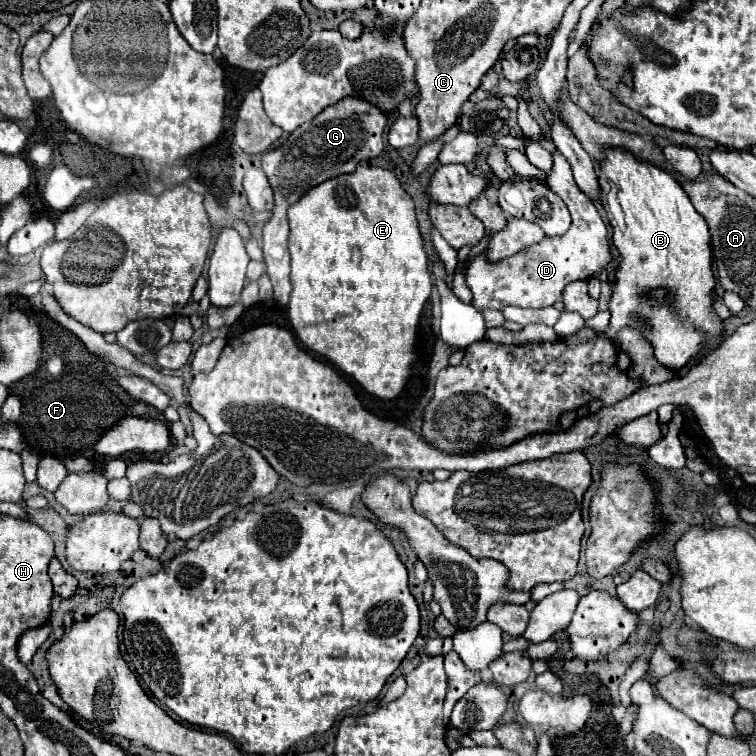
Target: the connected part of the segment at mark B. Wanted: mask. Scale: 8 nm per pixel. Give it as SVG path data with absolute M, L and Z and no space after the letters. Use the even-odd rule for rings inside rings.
M608 146L604 152L606 152L606 158L600 164L600 176L598 176L603 191L601 202L607 202L606 196L609 191L615 195L624 216L625 228L619 227L620 230L614 230L614 236L612 236L612 242L618 248L622 260L616 266L614 290L612 290L612 298L608 304L608 310L611 312L608 326L610 330L604 331L603 335L616 344L618 352L622 352L618 332L624 326L640 332L644 328L644 324L648 324L650 330L646 330L642 334L642 338L650 342L650 346L654 350L654 358L664 368L678 372L694 358L702 358L706 354L704 344L708 340L724 336L724 320L712 308L716 280L714 280L714 272L712 272L712 250L710 250L708 226L706 226L704 218L692 206L692 202L686 196L686 192L682 190L682 186L678 186L678 182L668 172L664 172L658 166L640 162L636 156L632 156L624 148ZM656 288L668 290L662 304L648 300L650 292Z

